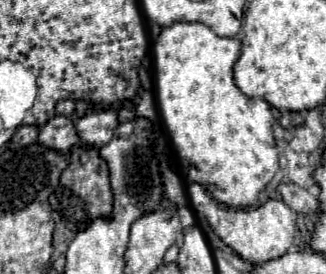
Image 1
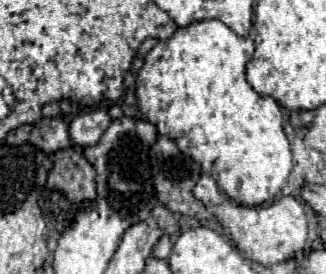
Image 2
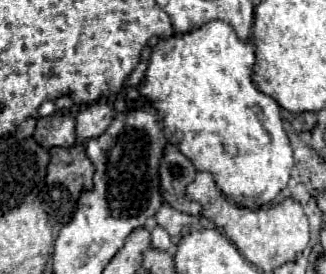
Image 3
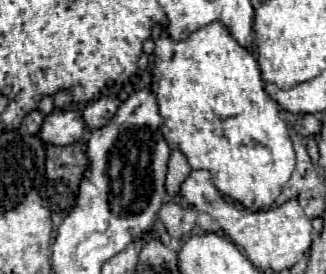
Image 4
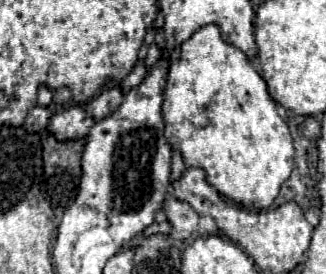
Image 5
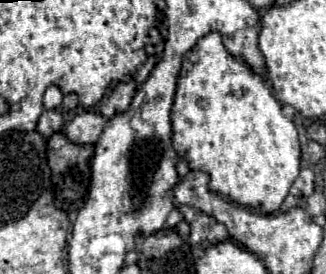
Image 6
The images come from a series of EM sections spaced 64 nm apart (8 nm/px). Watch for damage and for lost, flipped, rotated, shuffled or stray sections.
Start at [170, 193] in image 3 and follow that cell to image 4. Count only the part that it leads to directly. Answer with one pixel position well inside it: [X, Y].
[178, 167]

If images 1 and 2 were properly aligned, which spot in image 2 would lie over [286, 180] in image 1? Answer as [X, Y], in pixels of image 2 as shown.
[298, 176]

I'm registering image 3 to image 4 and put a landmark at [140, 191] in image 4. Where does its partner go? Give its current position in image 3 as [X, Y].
[140, 191]

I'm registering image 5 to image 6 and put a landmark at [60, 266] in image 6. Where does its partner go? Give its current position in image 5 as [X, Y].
[49, 257]

